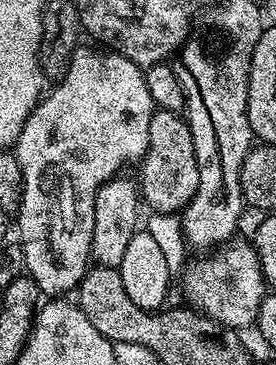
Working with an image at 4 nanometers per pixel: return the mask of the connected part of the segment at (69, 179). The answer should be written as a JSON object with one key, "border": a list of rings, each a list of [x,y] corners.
{"border":[[[79,47],[74,50],[74,54],[71,55],[68,63],[68,71],[62,76],[61,81],[51,88],[54,90],[50,94],[47,92],[35,105],[16,142],[16,156],[22,168],[22,202],[18,208],[16,220],[18,220],[18,233],[22,236],[22,257],[26,260],[25,272],[36,283],[39,294],[45,295],[47,293],[45,296],[50,299],[69,294],[66,293],[69,289],[70,292],[77,290],[78,284],[82,282],[82,276],[86,274],[88,262],[90,261],[90,240],[92,239],[92,227],[94,226],[94,196],[98,194],[98,189],[104,182],[111,181],[113,177],[119,176],[125,170],[122,168],[129,161],[141,162],[150,142],[148,139],[148,123],[151,122],[151,117],[156,108],[152,95],[148,91],[143,66],[132,63],[119,53],[94,49]]]}

